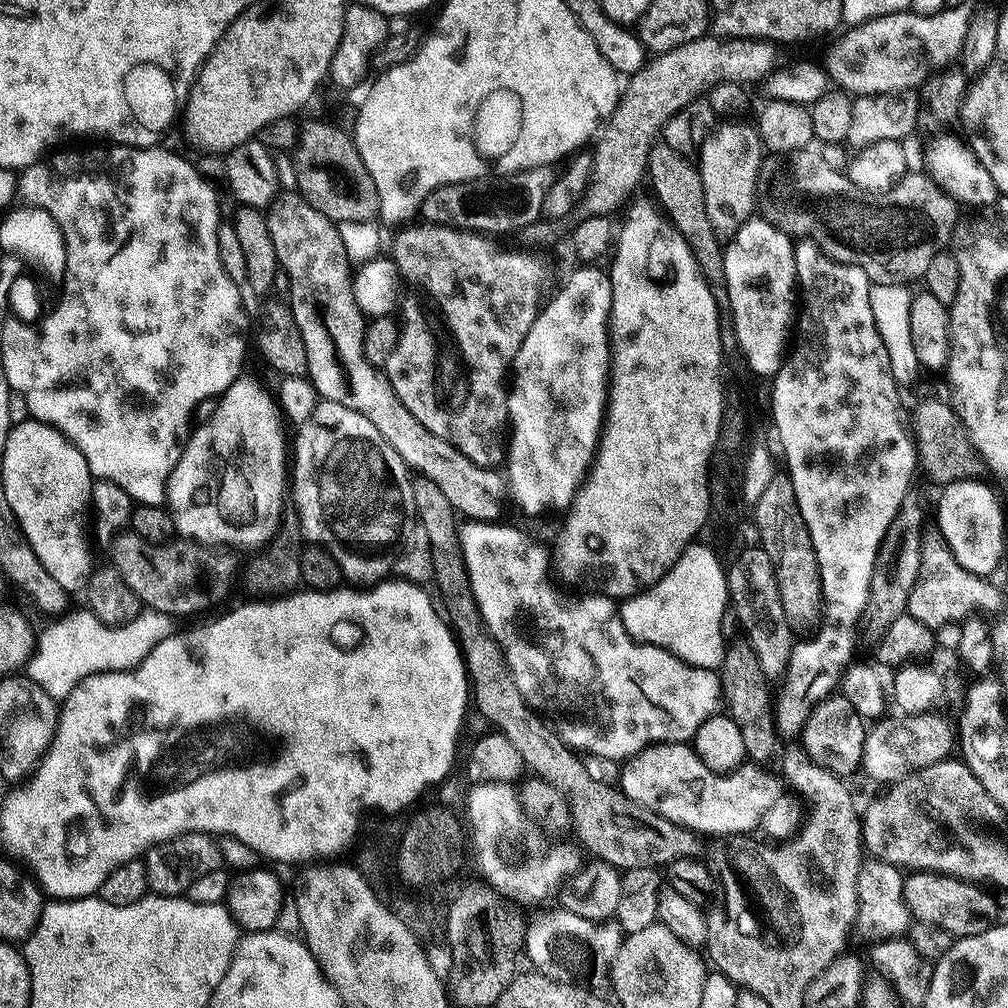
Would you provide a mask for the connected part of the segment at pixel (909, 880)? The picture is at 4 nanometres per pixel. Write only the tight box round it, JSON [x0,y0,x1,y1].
[904,870,1001,938]

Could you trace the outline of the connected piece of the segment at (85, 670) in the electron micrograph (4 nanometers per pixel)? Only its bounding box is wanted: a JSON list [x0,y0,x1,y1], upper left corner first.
[26,622,146,702]

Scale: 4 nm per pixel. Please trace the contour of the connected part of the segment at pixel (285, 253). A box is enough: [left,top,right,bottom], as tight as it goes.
[267,191,359,308]

